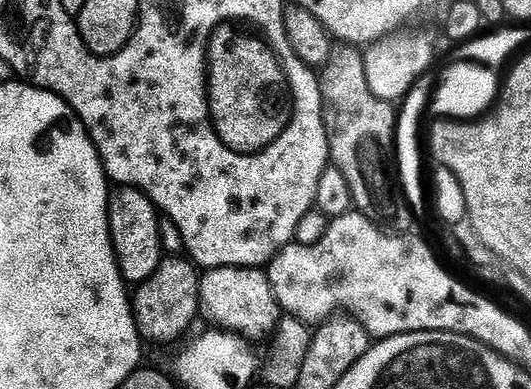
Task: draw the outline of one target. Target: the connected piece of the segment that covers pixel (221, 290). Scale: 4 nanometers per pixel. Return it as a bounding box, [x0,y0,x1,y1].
[198,268,280,343]

